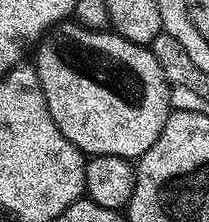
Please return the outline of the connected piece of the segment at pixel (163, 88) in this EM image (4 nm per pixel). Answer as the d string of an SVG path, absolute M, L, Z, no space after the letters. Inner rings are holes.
M62 21L49 28L36 44L37 76L43 85L43 97L47 97L47 109L59 125L59 133L67 137L86 156L114 155L130 161L141 158L163 133L163 125L169 120L169 83L165 80L159 61L152 50L140 43L132 43L112 30L92 31L76 21Z

